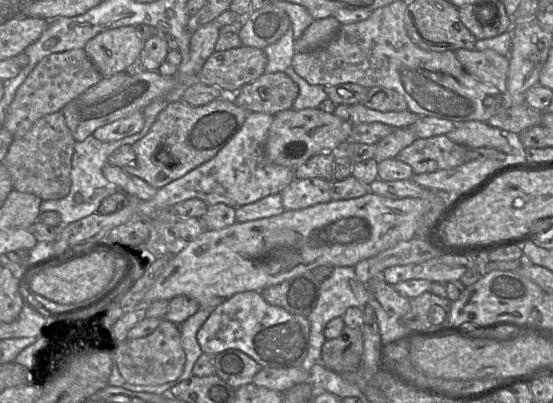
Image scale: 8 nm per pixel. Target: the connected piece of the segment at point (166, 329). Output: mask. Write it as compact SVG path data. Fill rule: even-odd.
M163 319L151 334L116 343L113 361L125 381L131 384L158 386L176 380L182 374L186 361L179 326Z

